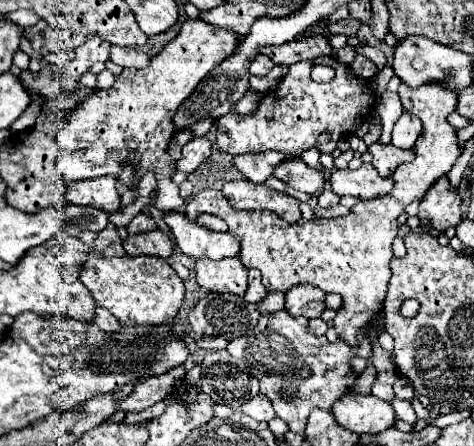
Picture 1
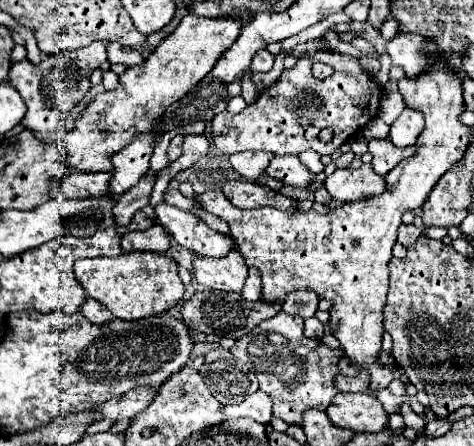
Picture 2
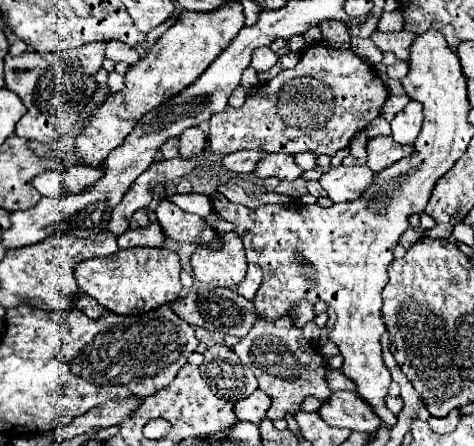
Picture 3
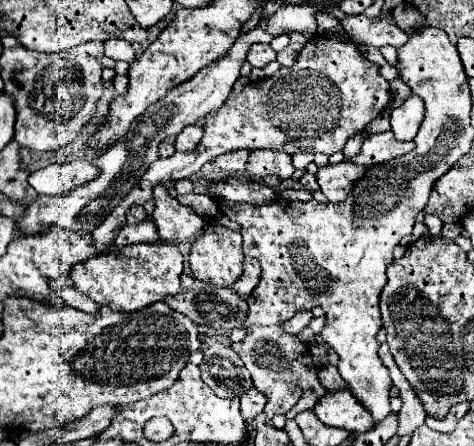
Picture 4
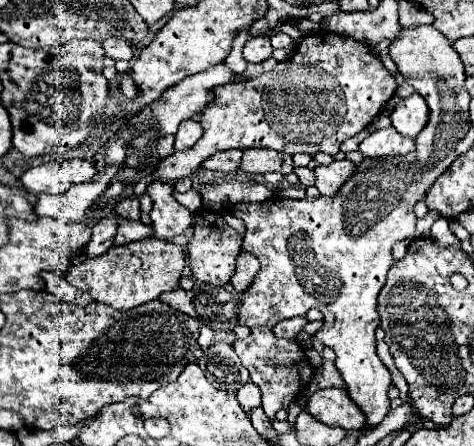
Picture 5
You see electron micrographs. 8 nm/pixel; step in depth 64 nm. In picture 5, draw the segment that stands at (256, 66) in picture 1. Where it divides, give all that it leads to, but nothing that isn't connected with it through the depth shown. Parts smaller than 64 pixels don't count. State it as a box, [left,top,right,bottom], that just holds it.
[244,36,272,62]

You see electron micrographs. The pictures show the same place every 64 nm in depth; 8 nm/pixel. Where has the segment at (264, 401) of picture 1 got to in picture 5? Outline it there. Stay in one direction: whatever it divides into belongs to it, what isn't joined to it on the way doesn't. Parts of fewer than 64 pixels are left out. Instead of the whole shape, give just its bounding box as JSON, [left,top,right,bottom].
[238,382,260,414]

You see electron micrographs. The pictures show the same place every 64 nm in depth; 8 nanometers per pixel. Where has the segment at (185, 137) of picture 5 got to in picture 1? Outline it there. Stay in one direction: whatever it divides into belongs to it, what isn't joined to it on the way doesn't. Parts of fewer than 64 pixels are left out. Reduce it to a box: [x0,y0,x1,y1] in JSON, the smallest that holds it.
[176,138,212,172]

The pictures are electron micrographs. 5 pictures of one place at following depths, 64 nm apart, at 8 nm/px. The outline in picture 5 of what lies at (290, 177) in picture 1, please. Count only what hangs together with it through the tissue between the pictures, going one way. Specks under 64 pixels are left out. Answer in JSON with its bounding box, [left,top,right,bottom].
[240,148,294,174]

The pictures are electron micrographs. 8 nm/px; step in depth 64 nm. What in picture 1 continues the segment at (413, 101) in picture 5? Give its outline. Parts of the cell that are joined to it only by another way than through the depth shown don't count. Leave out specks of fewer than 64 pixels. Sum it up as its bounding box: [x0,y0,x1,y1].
[392,112,422,148]

